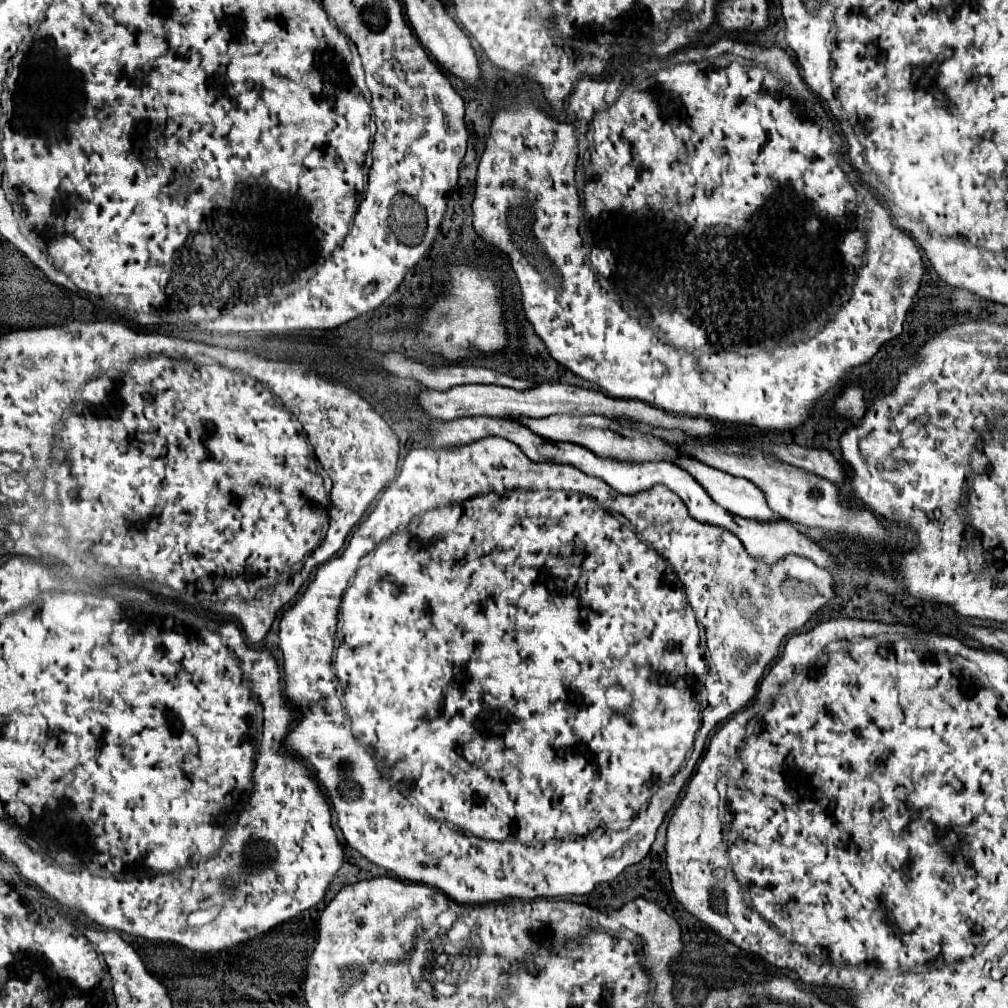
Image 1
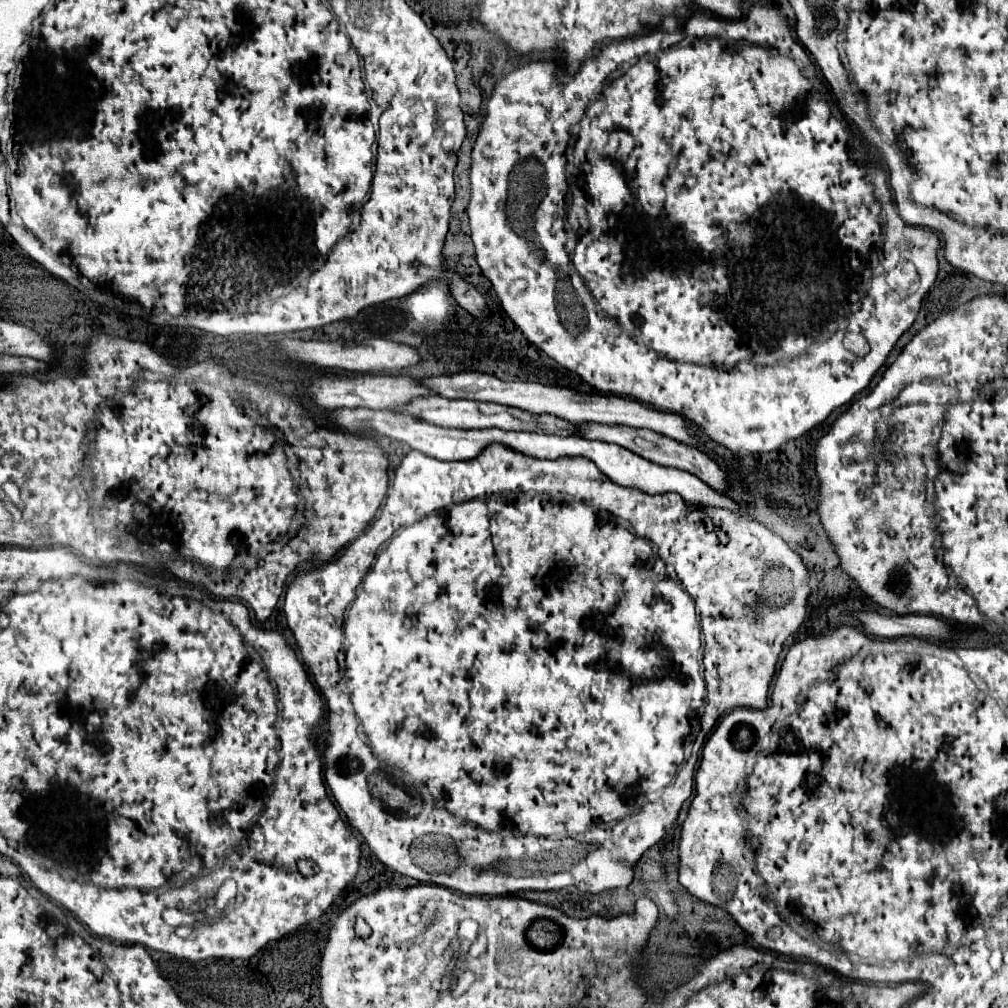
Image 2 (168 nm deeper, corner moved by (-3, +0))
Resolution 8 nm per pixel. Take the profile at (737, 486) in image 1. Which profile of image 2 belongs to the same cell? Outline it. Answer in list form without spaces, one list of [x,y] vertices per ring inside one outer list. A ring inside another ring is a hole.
[[[580,423],[576,425],[576,435],[578,437],[586,437],[586,439],[598,439],[598,441],[606,441],[606,443],[616,443],[636,455],[642,455],[644,459],[650,459],[652,463],[658,465],[666,465],[666,467],[676,467],[682,471],[688,471],[696,477],[700,477],[704,483],[708,483],[710,487],[714,487],[716,491],[726,491],[728,483],[726,483],[726,475],[724,471],[702,451],[678,443],[676,439],[670,439],[666,435],[658,435],[656,431],[650,429],[634,429],[634,427],[626,427],[626,425],[600,425],[600,423]]]

